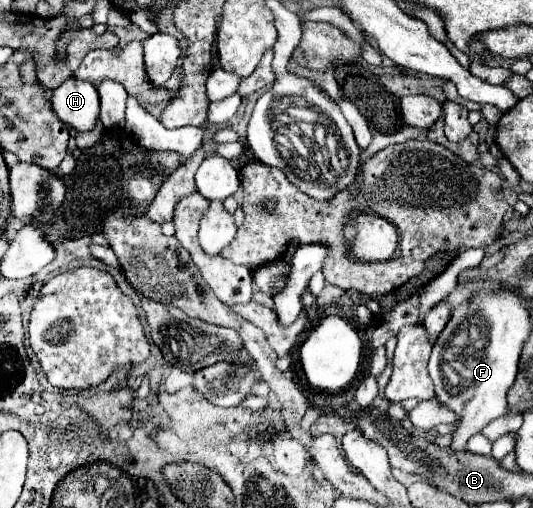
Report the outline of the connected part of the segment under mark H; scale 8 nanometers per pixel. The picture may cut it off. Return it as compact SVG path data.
M73 75L51 89L51 103L57 117L77 131L93 129L99 117L99 95L93 83Z

